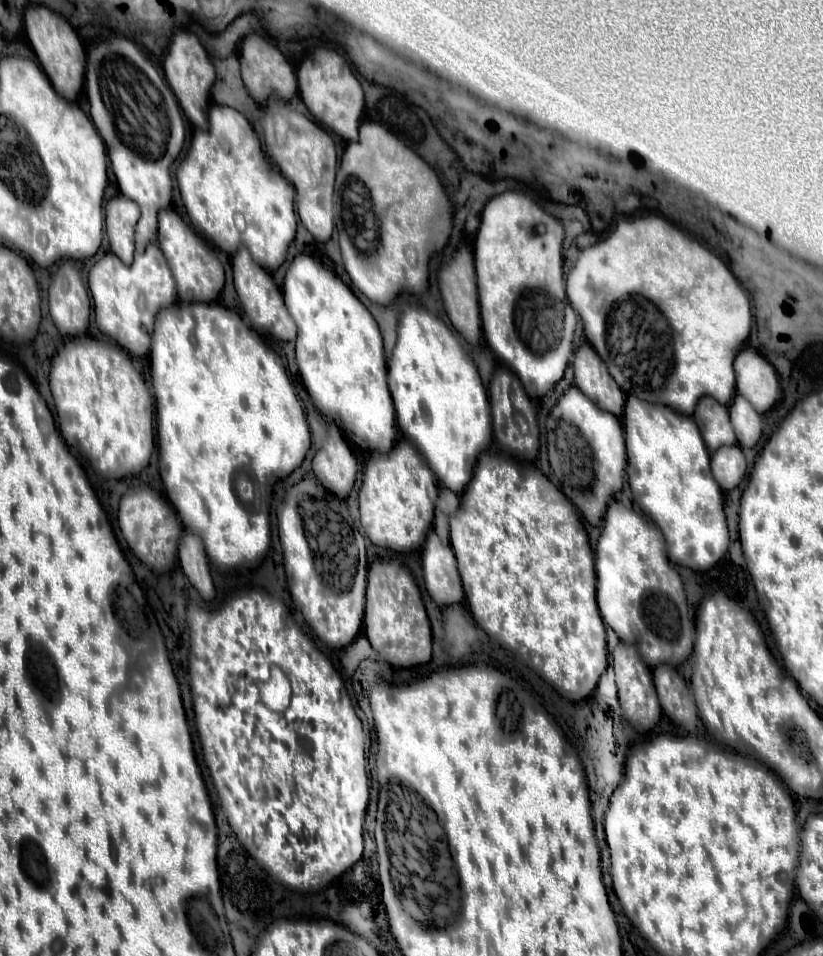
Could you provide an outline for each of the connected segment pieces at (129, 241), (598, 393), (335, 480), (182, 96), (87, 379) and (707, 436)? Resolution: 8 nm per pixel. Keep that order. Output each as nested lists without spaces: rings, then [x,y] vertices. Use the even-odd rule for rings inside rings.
[[[116,195],[106,205],[106,233],[110,239],[110,249],[124,265],[132,263],[134,229],[138,217],[138,205],[132,199],[126,199],[124,195]]]
[[[588,343],[574,353],[574,385],[602,411],[616,417],[622,415],[626,395],[614,383],[614,379],[610,379],[606,365],[602,359],[598,359],[598,353]]]
[[[330,423],[324,447],[312,459],[312,471],[318,483],[340,499],[346,499],[354,487],[358,463],[340,429]]]
[[[178,31],[170,43],[168,55],[164,59],[164,75],[166,81],[170,85],[170,89],[174,91],[180,107],[184,109],[184,115],[188,117],[188,121],[196,127],[196,129],[206,129],[206,111],[208,111],[208,93],[210,87],[214,83],[214,67],[208,61],[208,55],[204,51],[204,47],[200,45],[198,37],[188,33],[188,31]]]
[[[88,335],[82,339],[66,339],[58,349],[50,367],[50,391],[54,397],[60,433],[66,443],[78,449],[92,469],[104,479],[124,479],[138,475],[148,463],[154,451],[154,399],[144,385],[142,375],[134,369],[130,355],[112,341],[96,341]]]
[[[702,397],[694,411],[694,421],[702,433],[702,439],[708,451],[716,451],[720,447],[730,447],[736,443],[734,429],[730,427],[728,409],[720,405],[712,397]]]

